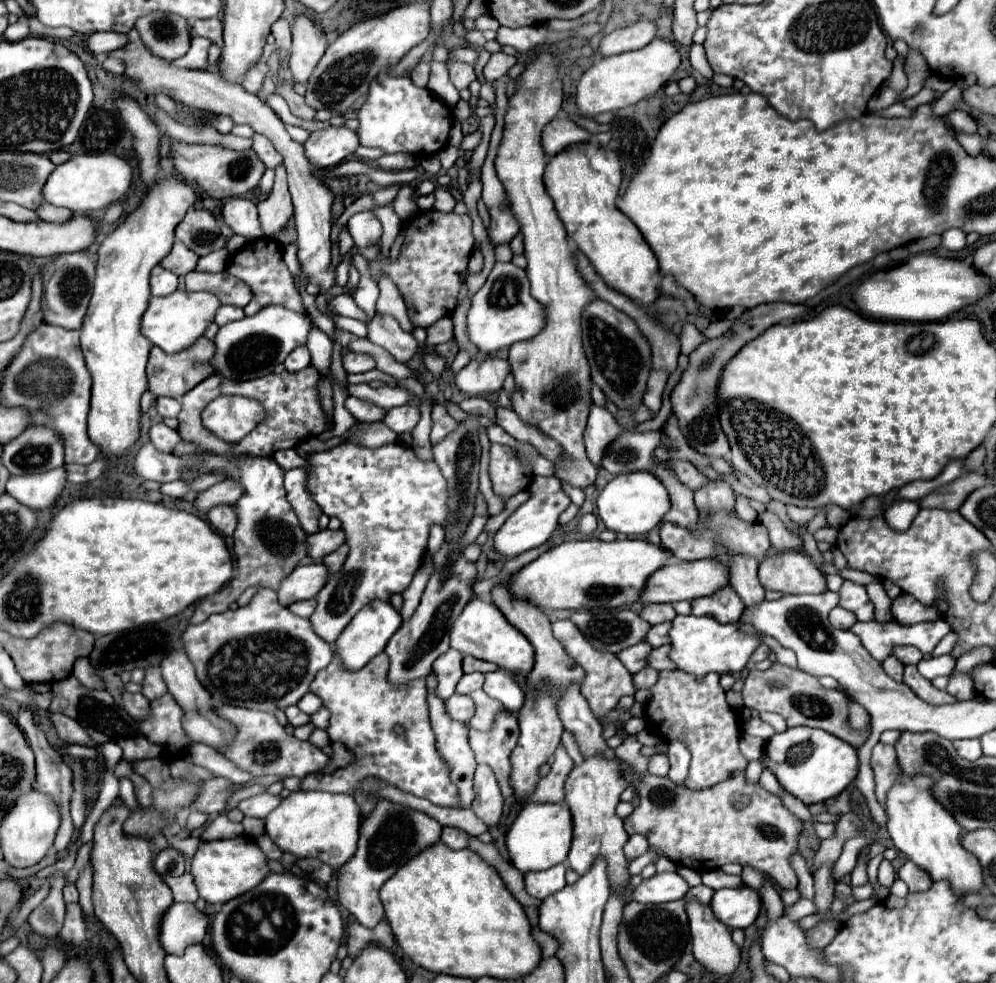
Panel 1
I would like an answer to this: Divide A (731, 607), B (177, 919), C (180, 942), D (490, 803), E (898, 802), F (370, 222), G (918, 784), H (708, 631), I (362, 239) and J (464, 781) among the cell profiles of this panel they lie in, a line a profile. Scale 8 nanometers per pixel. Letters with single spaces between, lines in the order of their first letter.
A
B C
D
E G
F I
H
J

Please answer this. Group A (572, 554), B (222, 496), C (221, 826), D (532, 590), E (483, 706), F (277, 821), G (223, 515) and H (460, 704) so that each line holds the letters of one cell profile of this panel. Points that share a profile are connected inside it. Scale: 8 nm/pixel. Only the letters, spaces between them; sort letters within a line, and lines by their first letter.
A D
B
C
E
F
G
H

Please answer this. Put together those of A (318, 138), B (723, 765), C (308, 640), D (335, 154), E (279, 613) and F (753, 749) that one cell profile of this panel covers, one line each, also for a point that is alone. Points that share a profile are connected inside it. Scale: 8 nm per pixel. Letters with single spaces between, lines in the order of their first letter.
A D
B
C E
F

